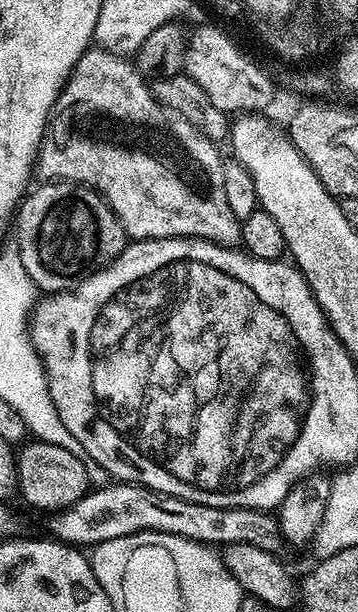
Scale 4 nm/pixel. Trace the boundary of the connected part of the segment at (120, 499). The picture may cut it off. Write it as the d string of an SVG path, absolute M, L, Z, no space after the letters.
M115 481L112 484L100 491L88 490L71 507L50 512L46 516L46 534L79 549L90 549L96 543L113 541L138 531L164 531L208 545L248 543L266 551L275 551L281 543L279 524L266 512L250 511L247 507L197 505L133 483Z

